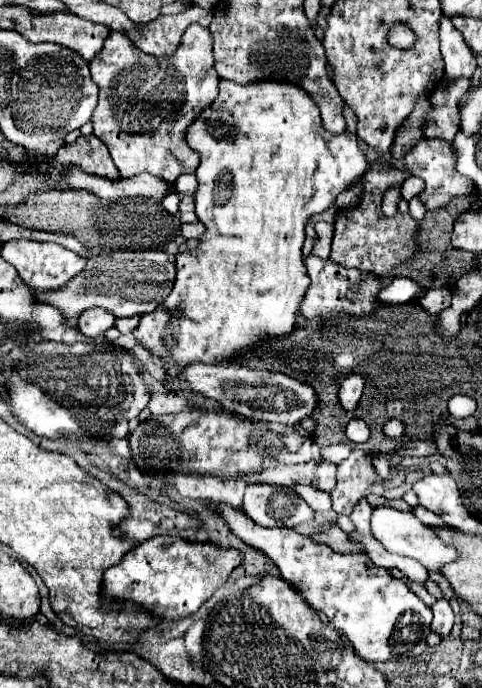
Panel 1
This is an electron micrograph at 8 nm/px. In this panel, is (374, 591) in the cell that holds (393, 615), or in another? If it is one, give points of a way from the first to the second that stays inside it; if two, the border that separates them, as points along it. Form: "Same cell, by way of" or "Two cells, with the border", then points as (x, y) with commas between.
Same cell, by way of (392, 615)

